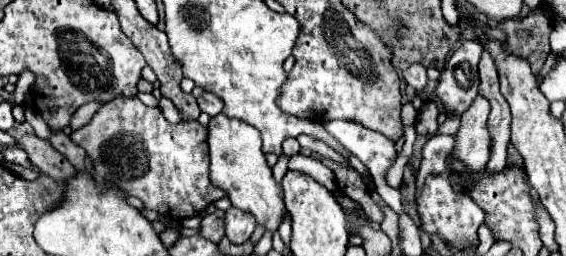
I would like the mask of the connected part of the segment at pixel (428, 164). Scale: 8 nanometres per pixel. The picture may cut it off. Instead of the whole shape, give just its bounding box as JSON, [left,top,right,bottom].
[416,135,456,187]

